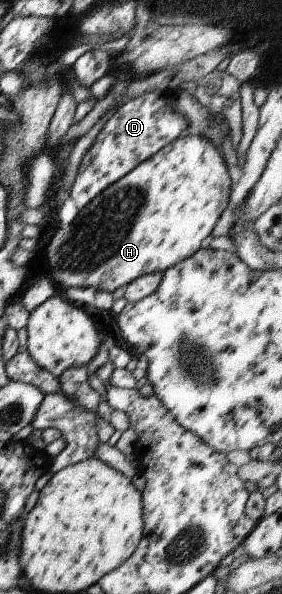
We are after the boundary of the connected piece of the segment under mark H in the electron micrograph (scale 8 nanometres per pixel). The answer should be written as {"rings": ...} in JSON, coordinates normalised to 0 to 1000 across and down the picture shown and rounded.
{"rings":[[[663,227],[610,236],[372,315],[270,359],[248,379],[202,382],[142,423],[160,433],[163,463],[213,483],[326,483],[397,493],[500,463],[574,460],[674,433],[745,399],[762,372],[805,347],[816,306],[784,256],[727,231]]]}

